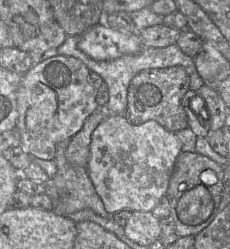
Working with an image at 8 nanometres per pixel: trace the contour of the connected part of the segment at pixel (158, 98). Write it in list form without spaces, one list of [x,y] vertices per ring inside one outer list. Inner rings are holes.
[[[182,66],[145,69],[131,80],[127,92],[127,108],[124,115],[133,125],[154,120],[166,130],[177,132],[188,126],[182,98],[189,89],[189,73]]]

